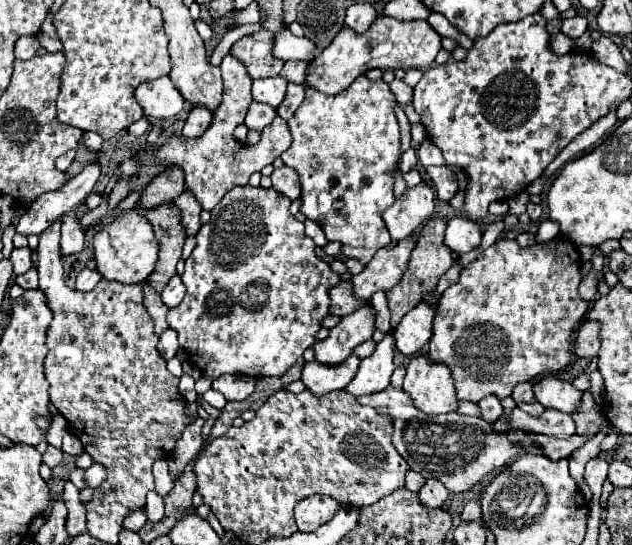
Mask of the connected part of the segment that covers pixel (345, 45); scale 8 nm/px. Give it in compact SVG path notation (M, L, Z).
M379 16L371 24L371 28L363 34L357 34L349 26L343 26L339 34L333 38L333 42L327 48L323 48L323 52L315 56L313 62L309 62L307 84L325 94L339 94L357 76L365 74L371 68L427 70L433 64L439 50L441 50L441 36L429 26L427 20L397 20L391 16Z

